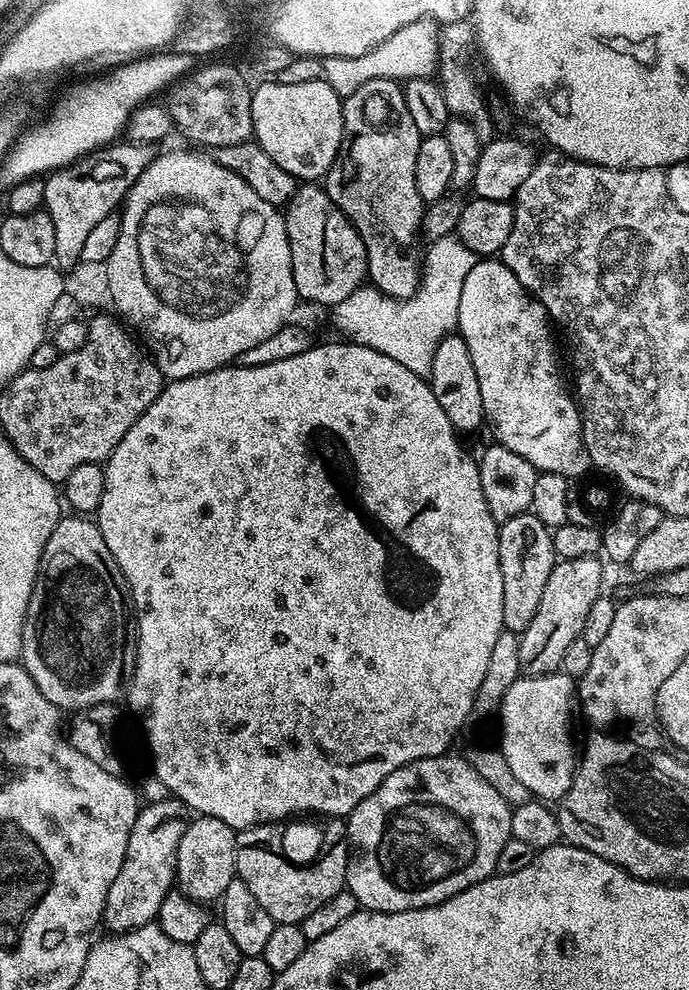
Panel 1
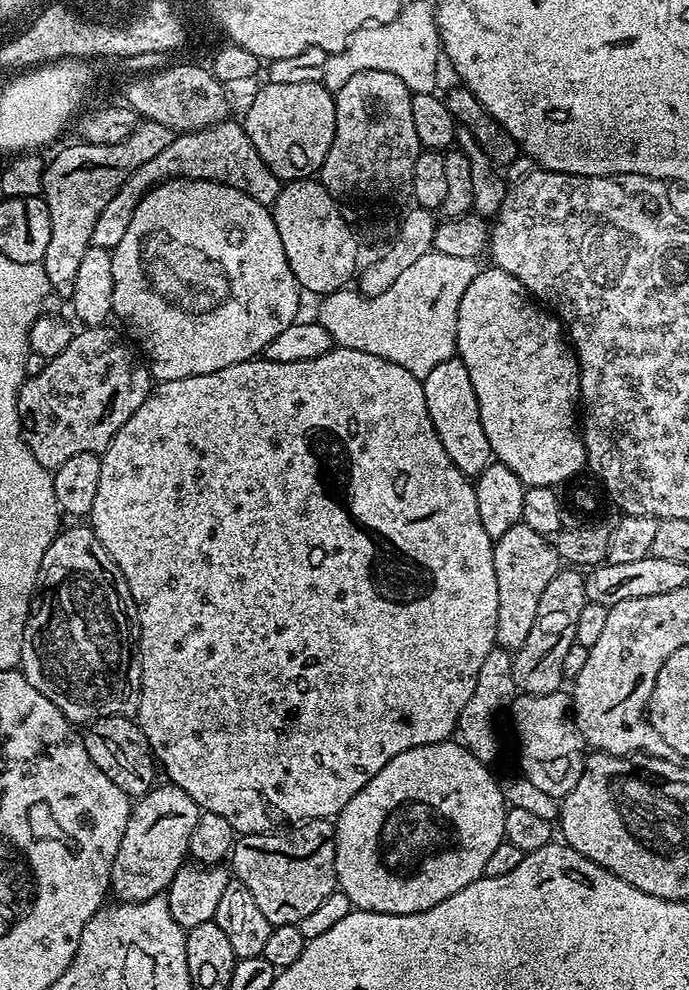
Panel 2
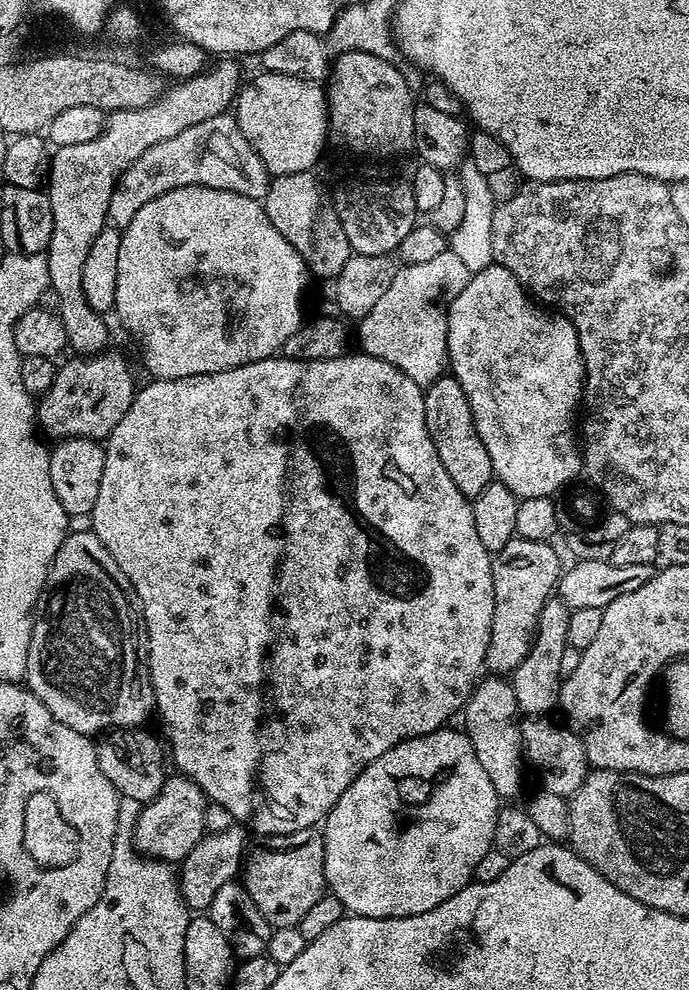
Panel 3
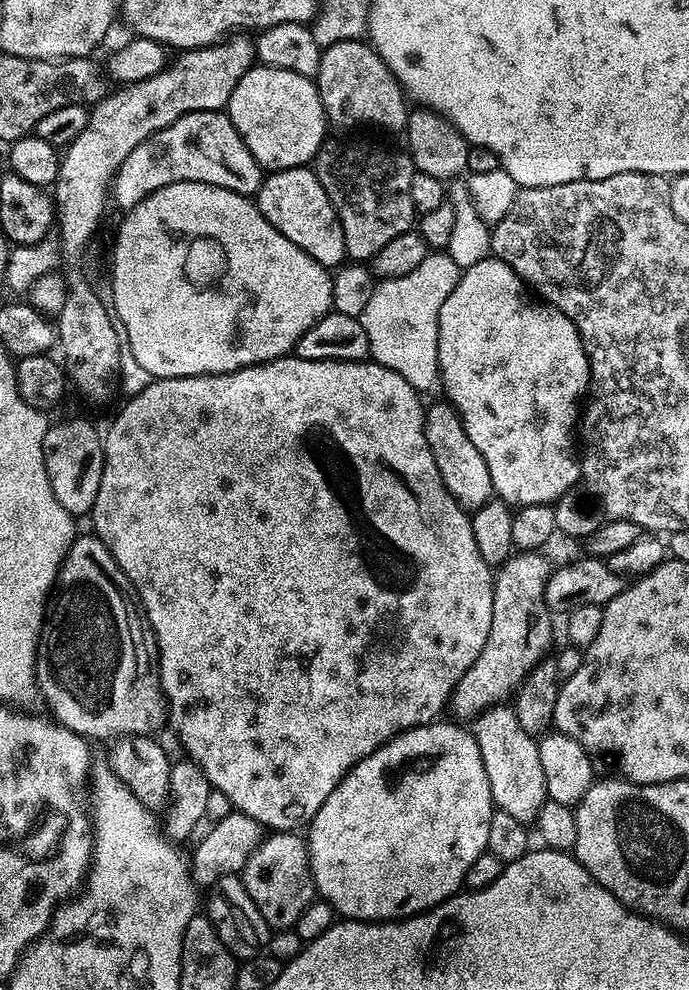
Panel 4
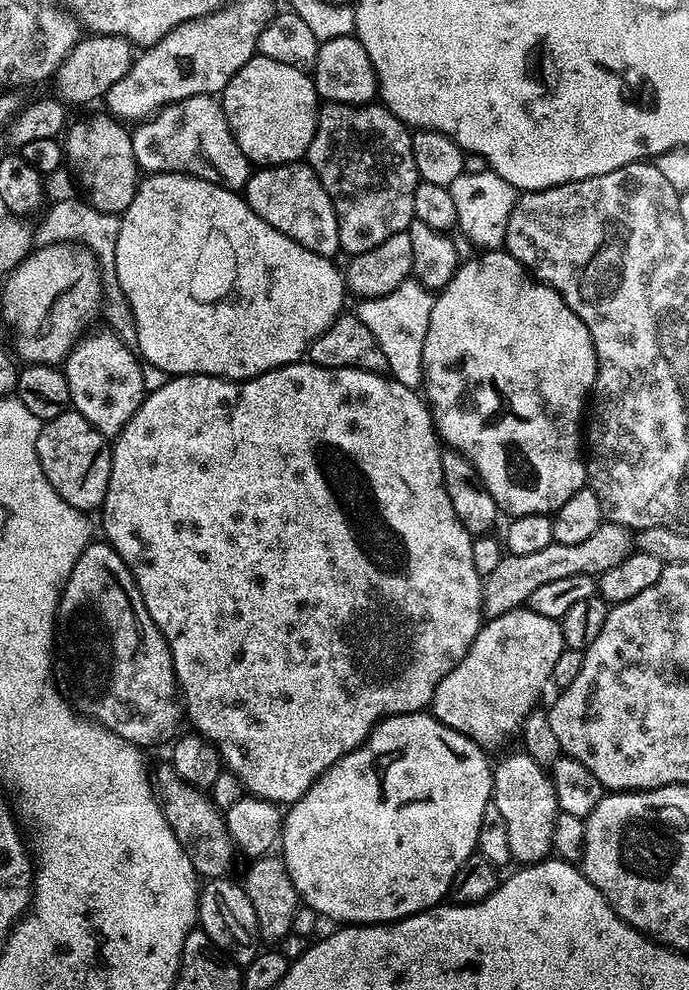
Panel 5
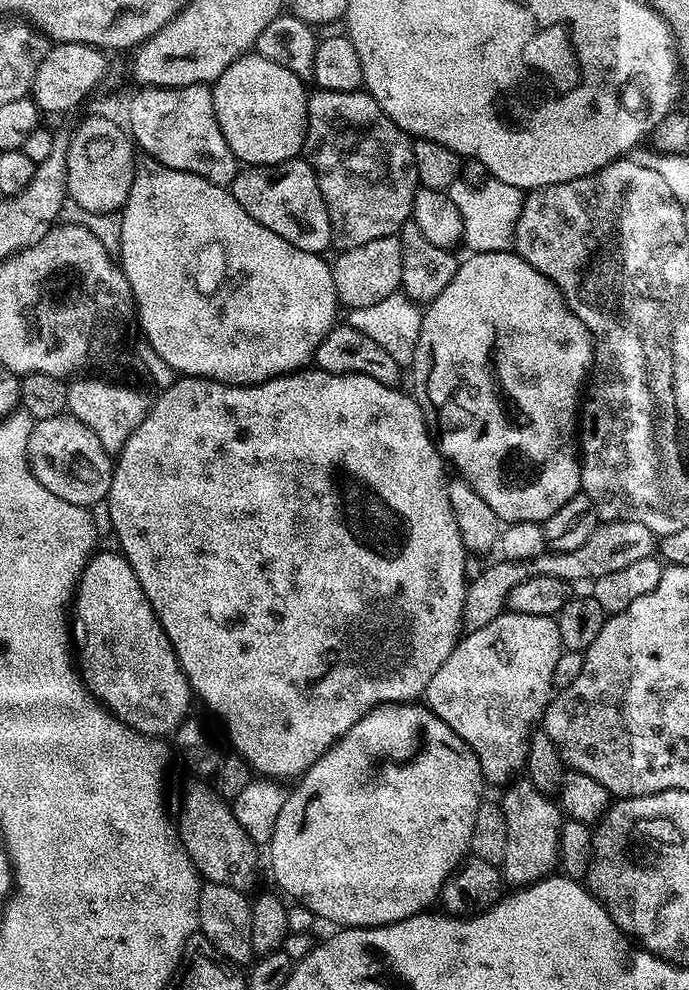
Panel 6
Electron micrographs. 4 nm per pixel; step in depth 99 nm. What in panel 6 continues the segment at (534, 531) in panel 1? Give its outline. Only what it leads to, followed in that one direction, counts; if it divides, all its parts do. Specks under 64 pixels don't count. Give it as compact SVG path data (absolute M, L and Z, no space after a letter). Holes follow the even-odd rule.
M511 610L501 612L490 626L471 629L456 644L456 649L438 666L438 674L430 678L423 694L429 708L474 754L489 785L504 786L517 775L516 772L528 763L528 738L534 731L532 723L539 721L548 709L548 702L554 695L552 679L554 665L561 654L560 637L556 634L556 621L550 616L518 614Z

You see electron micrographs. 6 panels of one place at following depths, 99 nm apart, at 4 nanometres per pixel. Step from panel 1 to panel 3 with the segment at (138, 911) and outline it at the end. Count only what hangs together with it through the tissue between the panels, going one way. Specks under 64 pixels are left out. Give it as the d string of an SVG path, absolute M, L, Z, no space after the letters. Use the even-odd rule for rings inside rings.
M183 774L169 775L162 790L136 816L134 843L143 855L165 862L183 862L206 834L204 811L209 801L197 784Z

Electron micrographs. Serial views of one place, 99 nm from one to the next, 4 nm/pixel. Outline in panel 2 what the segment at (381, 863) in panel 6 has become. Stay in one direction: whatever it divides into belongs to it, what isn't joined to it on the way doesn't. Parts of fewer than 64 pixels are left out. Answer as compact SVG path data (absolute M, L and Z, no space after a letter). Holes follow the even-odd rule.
M449 738L442 742L434 742L426 746L418 746L414 750L406 750L398 754L398 758L390 758L350 802L340 811L339 816L335 817L336 825L336 883L339 891L350 898L353 909L362 912L381 912L382 914L414 914L422 910L430 910L430 906L438 906L438 902L446 902L450 894L458 894L470 882L480 879L486 870L486 862L498 850L500 844L505 843L504 827L506 826L506 814L508 808L504 803L504 790L501 781L492 777L493 769L489 765L483 764L470 750L455 739Z

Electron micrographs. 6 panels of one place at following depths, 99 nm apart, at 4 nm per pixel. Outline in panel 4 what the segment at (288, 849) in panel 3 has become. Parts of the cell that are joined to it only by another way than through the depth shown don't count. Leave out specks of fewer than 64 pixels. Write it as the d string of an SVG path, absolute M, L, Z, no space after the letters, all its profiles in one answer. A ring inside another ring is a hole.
M276 830L265 835L259 846L250 854L242 879L246 894L258 906L258 914L267 922L269 929L295 929L302 910L310 906L314 899L312 870L308 867L308 846L303 835L292 830Z

